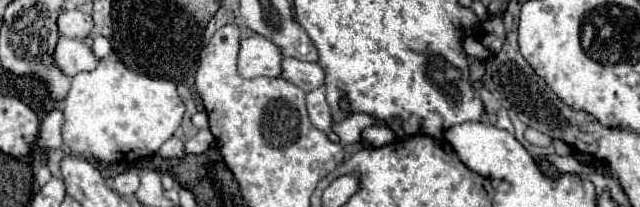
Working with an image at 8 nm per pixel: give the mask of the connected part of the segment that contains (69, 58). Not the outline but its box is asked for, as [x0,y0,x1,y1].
[53,36,97,76]

